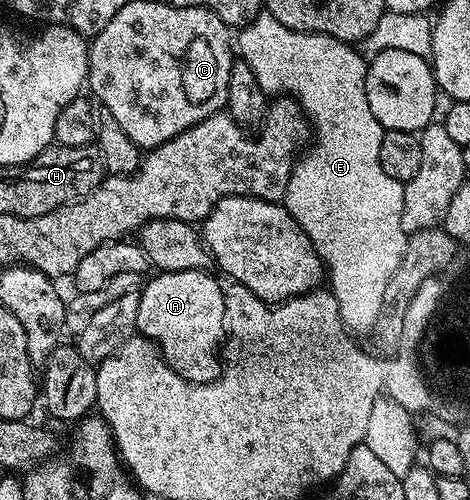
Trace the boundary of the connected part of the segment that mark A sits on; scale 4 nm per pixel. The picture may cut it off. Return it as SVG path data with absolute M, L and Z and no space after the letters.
M181 269L171 273L159 272L143 284L138 298L140 307L136 311L137 332L154 342L162 352L166 366L176 375L188 379L197 385L207 385L215 381L222 373L224 364L220 356L220 346L224 341L224 289L213 277L213 272L204 269Z

